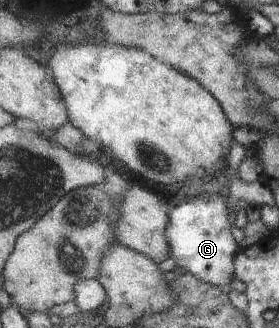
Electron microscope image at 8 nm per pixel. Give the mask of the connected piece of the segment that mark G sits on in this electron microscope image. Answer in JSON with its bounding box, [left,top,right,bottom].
[166,194,239,293]

